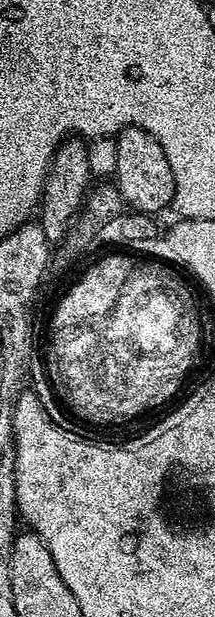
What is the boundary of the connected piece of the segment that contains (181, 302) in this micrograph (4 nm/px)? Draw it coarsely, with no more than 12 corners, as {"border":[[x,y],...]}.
{"border":[[106,254],[50,314],[86,422],[168,401],[198,354],[173,265]]}

